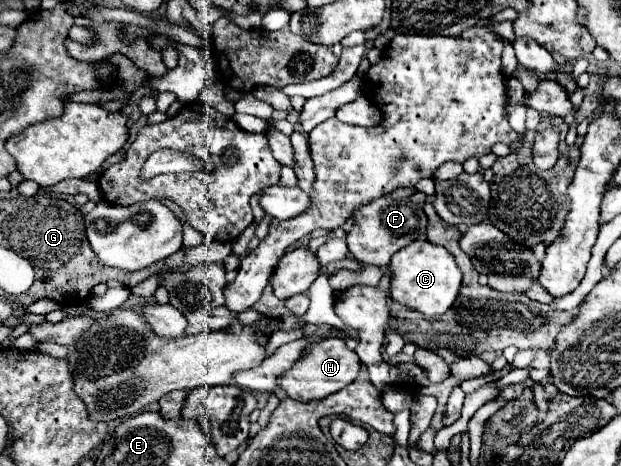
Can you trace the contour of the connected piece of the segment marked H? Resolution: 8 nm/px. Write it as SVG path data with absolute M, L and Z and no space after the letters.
M326 338L318 342L306 358L296 362L288 372L280 378L280 388L294 400L310 402L310 400L322 400L334 392L340 392L350 382L356 380L360 372L360 358L354 350L350 350L342 338Z

